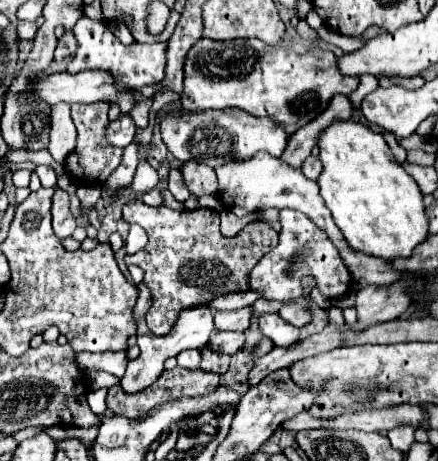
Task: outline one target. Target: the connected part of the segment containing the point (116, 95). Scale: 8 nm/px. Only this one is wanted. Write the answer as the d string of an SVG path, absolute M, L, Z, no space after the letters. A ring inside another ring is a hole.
M83 71L77 75L71 73L53 73L37 81L37 99L47 105L55 103L95 103L95 101L115 101L123 113L129 113L133 99L129 89L115 89L113 77L105 71Z

